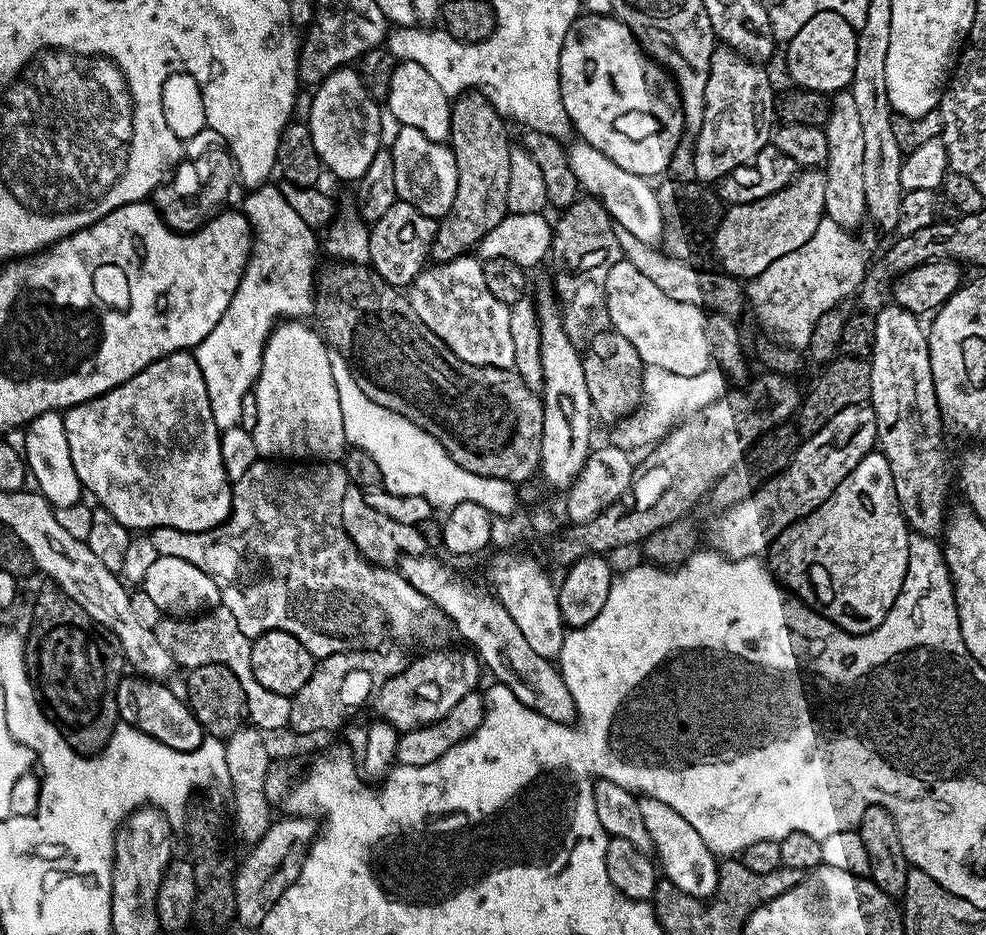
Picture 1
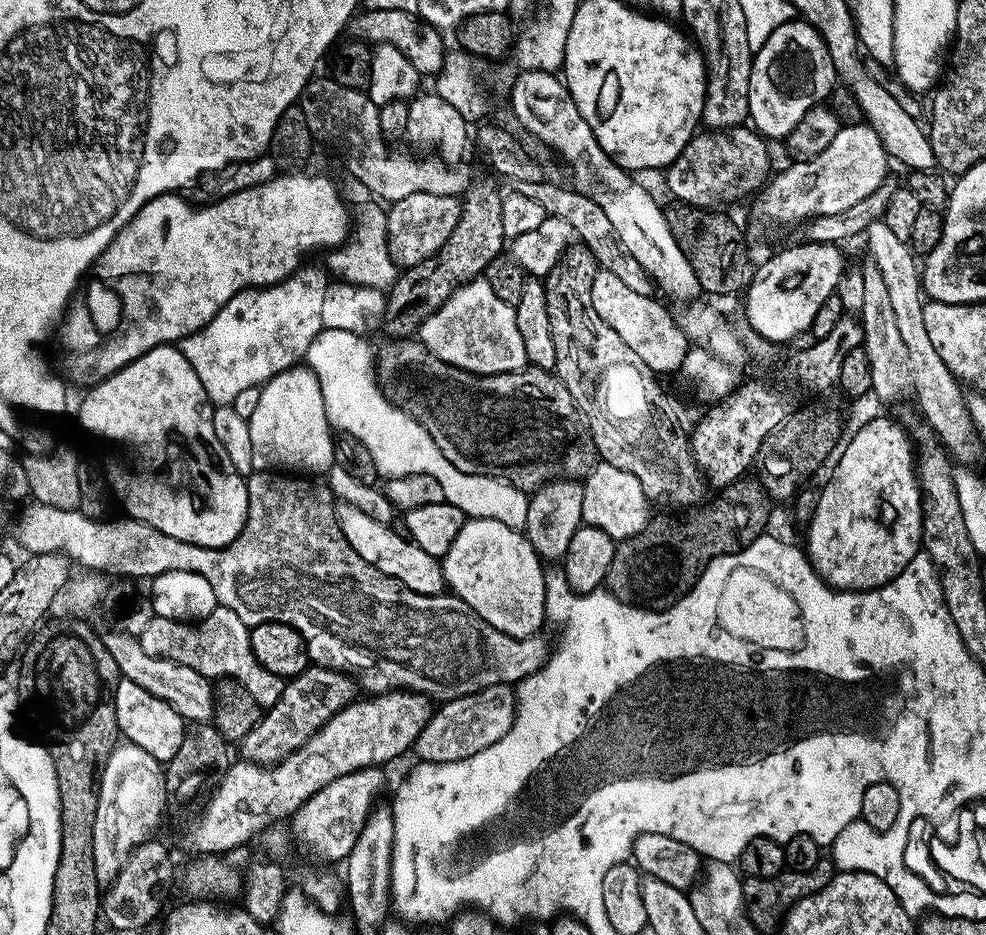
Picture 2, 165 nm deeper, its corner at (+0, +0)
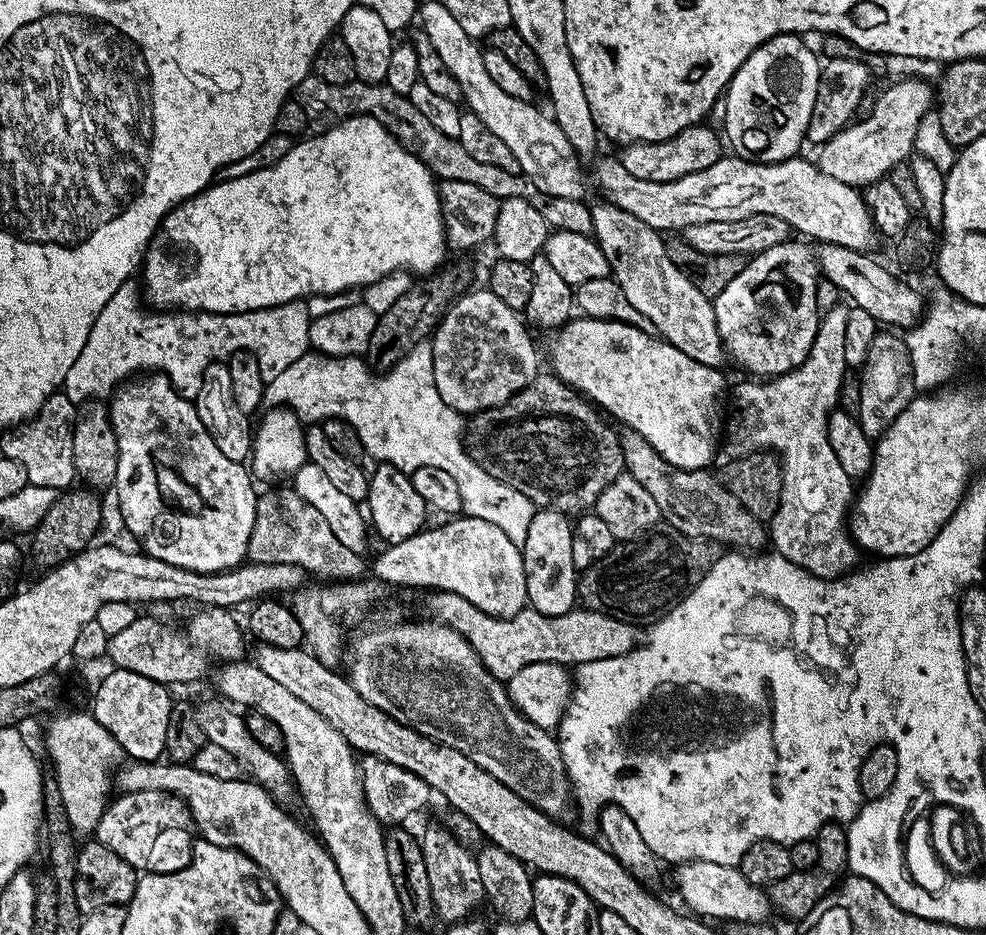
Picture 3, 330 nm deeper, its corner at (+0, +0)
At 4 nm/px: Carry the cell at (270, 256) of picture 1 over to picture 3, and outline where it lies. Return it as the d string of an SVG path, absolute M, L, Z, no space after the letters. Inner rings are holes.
M130 278L118 286L113 297L99 312L82 346L82 351L78 354L77 361L67 370L62 385L62 391L66 394L66 398L70 398L72 404L79 406L85 400L104 398L104 395L107 397L113 389L125 383L126 379L143 370L151 370L153 373L167 376L169 382L185 398L195 401L204 381L204 371L212 364L227 361L228 357L238 351L254 354L258 360L261 378L267 382L282 374L282 370L286 370L290 362L298 362L298 358L302 358L310 350L308 335L313 317L308 314L308 304L299 300L291 300L273 308L259 308L253 312L190 312L153 310L148 306L142 308L140 296L142 300L139 281Z

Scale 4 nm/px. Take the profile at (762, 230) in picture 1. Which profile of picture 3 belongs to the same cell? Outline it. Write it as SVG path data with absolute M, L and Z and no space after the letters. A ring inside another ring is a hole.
M904 80L901 84L892 84L883 93L876 97L876 105L869 112L855 122L849 123L834 138L830 138L819 149L820 160L818 166L830 178L838 178L838 182L846 182L851 188L857 190L867 189L869 184L885 179L891 173L894 166L905 163L913 155L918 134L918 122L922 122L924 116L929 115L930 107L934 104L934 92L927 88L920 80Z

